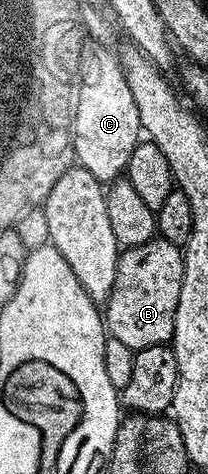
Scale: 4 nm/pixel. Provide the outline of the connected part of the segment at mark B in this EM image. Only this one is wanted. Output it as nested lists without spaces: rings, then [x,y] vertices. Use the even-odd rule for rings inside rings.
[[[156,236],[145,244],[137,244],[137,248],[123,250],[119,255],[119,263],[115,269],[115,279],[111,281],[111,294],[105,303],[105,330],[110,337],[121,340],[129,349],[138,351],[149,348],[151,345],[167,344],[175,337],[175,313],[177,312],[177,300],[181,296],[181,284],[183,283],[183,250],[180,247],[169,244],[169,240]]]

